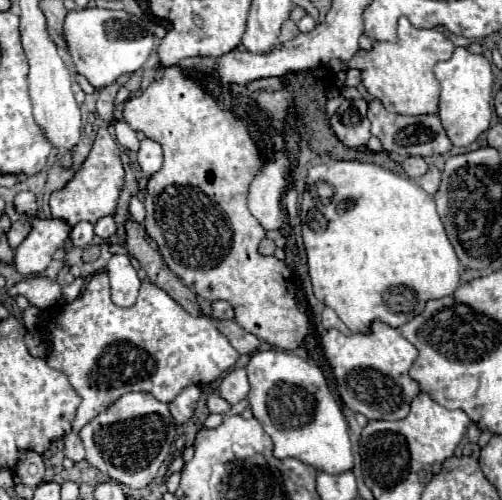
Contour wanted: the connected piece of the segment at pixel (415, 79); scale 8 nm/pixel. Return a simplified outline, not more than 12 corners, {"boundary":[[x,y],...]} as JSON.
{"boundary":[[399,17],[333,71],[359,69],[369,95],[399,115],[437,113],[433,65],[453,55],[437,29]]}

